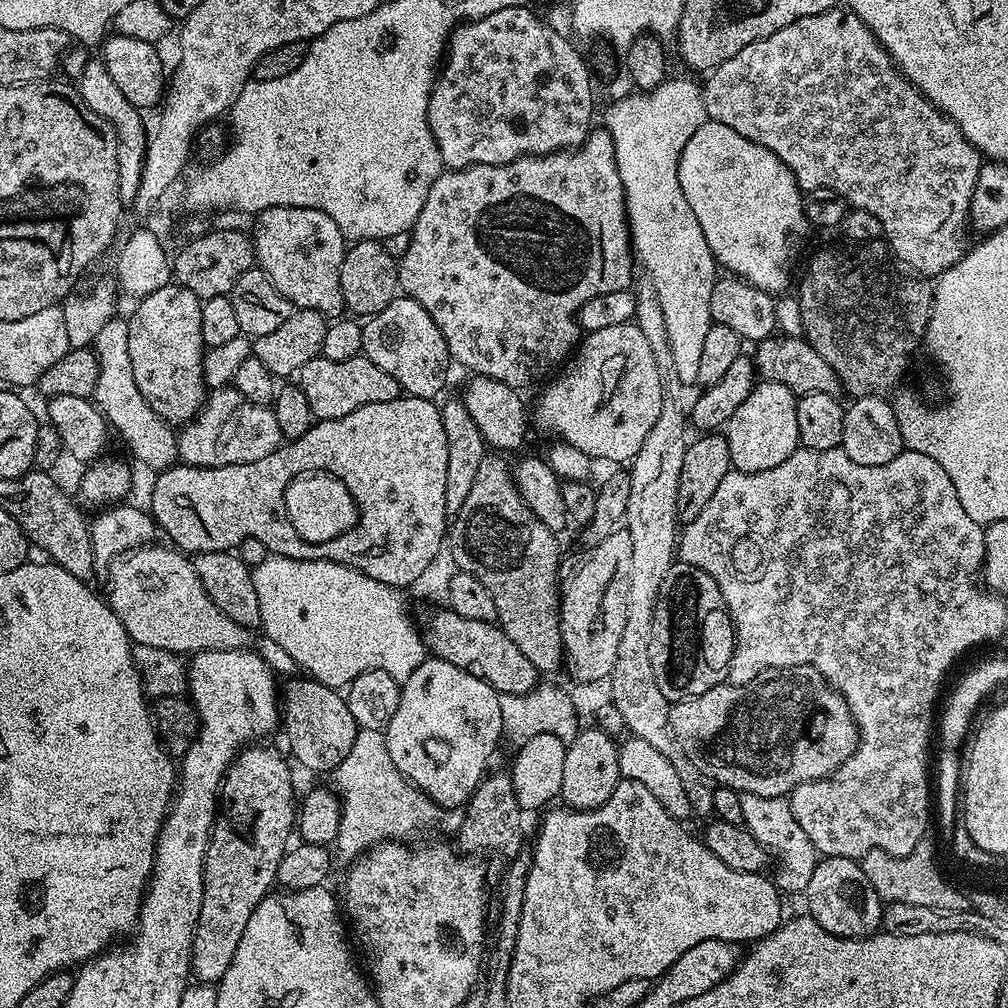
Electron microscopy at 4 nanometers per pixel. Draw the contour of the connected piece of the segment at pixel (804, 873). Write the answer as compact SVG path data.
M743 794L742 802L743 827L760 845L768 849L771 859L780 863L780 869L774 875L774 883L781 893L796 892L803 894L806 886L810 886L810 877L814 875L814 866L818 853L814 842L806 838L806 830L798 826L798 818L794 818L791 803L783 796L759 796L758 794Z

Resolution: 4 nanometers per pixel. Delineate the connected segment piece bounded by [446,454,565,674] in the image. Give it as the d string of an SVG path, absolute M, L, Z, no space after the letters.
M486 454L482 458L482 466L478 466L478 475L474 477L474 486L470 486L470 494L466 497L466 502L462 502L462 506L454 513L454 519L446 533L446 540L450 548L452 544L452 556L456 559L455 567L461 572L468 572L474 578L478 578L478 582L482 582L482 586L486 586L486 590L490 590L490 598L494 598L496 607L496 620L500 629L506 634L506 638L510 638L510 642L514 642L514 646L518 646L518 650L522 650L522 654L526 654L526 658L530 658L530 662L534 662L537 673L556 672L559 668L561 671L565 658L564 643L560 633L561 593L558 588L556 592L556 579L560 576L560 544L556 541L559 539L557 533L549 530L542 522L538 522L538 518L526 506L524 499L516 493L516 484L512 481L512 468L503 459L507 460L500 454Z

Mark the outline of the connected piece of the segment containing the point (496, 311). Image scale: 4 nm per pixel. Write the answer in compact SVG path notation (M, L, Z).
M593 130L580 147L571 150L545 156L520 156L509 164L475 164L469 168L441 171L430 186L430 194L426 194L422 214L418 214L407 240L408 249L398 256L399 291L416 300L432 315L438 330L442 330L442 338L446 338L449 357L469 368L469 373L494 378L506 386L524 390L527 384L542 379L551 368L559 369L575 353L582 339L578 323L581 306L590 302L590 298L598 298L598 294L611 294L633 283L634 249L628 227L628 210L624 207L624 183L618 174L612 135L607 130Z

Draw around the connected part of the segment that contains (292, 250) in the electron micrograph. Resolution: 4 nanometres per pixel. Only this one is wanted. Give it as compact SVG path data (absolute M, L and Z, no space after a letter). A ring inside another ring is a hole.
M278 206L262 210L255 217L256 225L250 228L252 249L256 251L256 264L267 272L270 282L297 309L309 308L321 312L326 318L337 315L344 308L340 289L340 267L346 251L346 237L338 230L334 218L317 208L291 208Z

